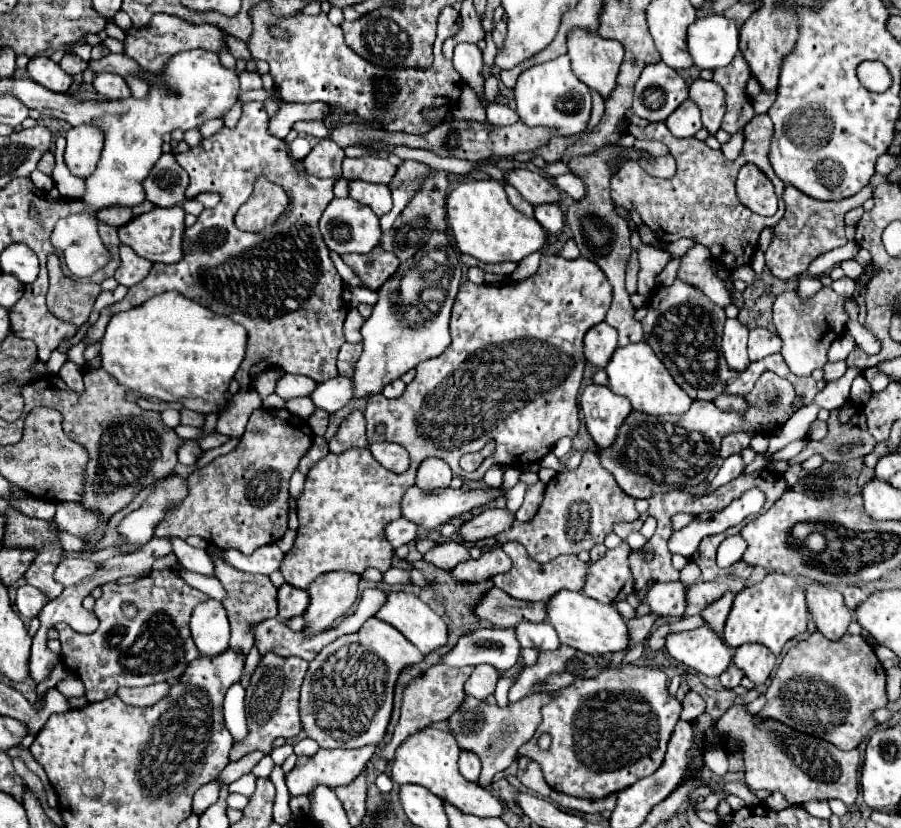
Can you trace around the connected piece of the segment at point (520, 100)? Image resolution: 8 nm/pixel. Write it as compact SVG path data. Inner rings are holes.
M561 55L561 57L557 57L557 59L551 59L551 61L545 61L545 63L539 63L539 65L533 65L533 67L529 67L529 69L527 69L527 71L523 71L523 73L521 73L521 75L519 75L519 79L517 79L517 85L515 85L515 101L517 101L517 113L519 113L519 117L521 117L521 121L523 121L523 123L527 123L527 125L531 125L531 127L535 127L535 125L545 125L545 127L559 127L559 129L561 129L561 135L573 135L573 133L579 133L579 131L583 131L583 129L585 129L585 125L587 125L587 121L589 121L589 113L591 113L591 89L589 89L589 87L587 87L587 85L585 85L585 83L581 83L581 81L579 81L579 79L577 79L577 77L575 77L575 73L573 73L573 71L571 71L571 67L569 67L569 57L567 57L567 55ZM579 101L585 101L585 107L583 107L583 109L581 109L581 113L565 113L565 111L567 111L567 109L569 109L569 111L575 111L575 109L579 109Z

